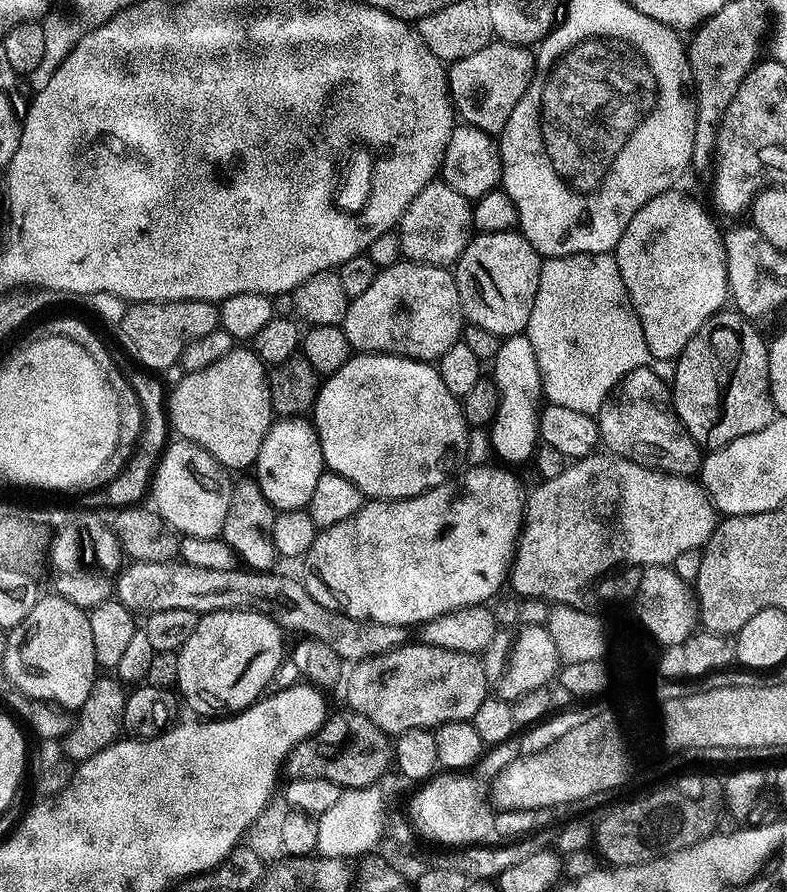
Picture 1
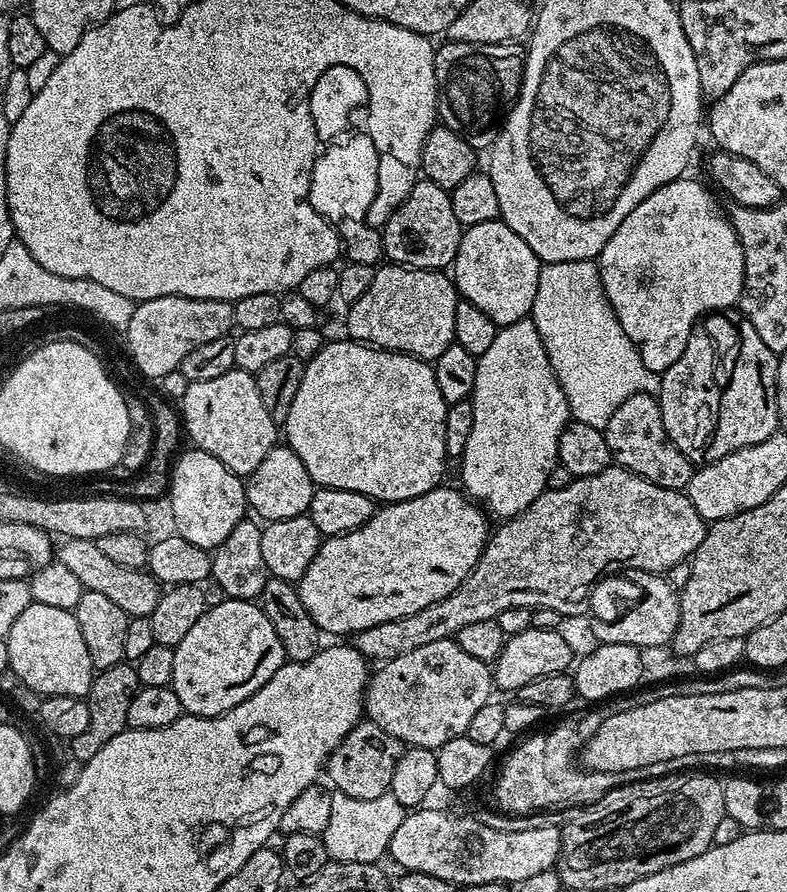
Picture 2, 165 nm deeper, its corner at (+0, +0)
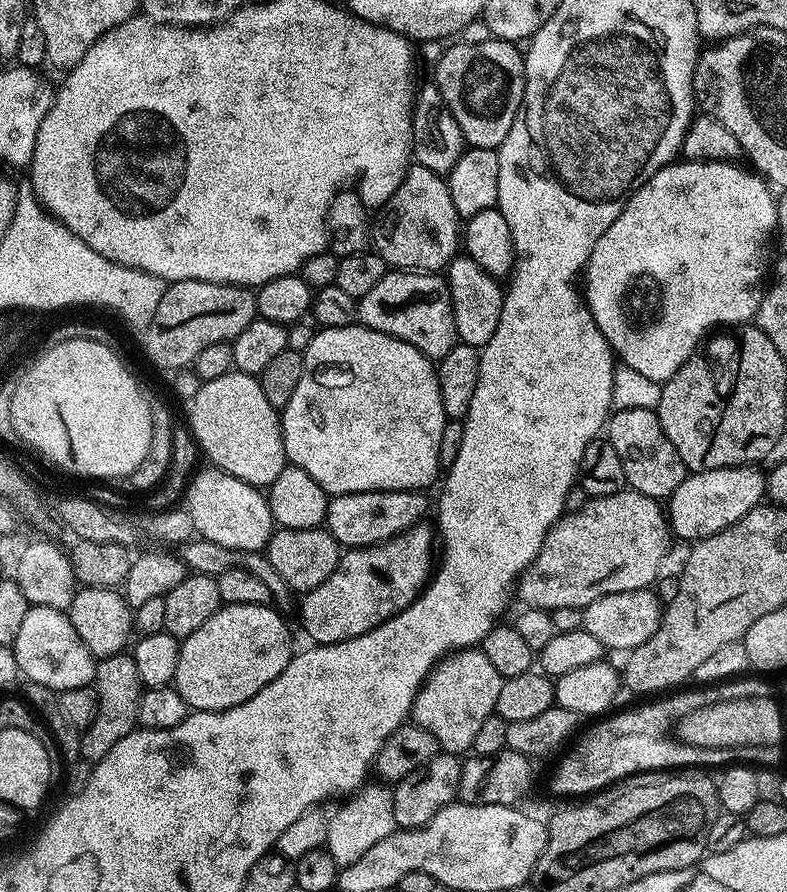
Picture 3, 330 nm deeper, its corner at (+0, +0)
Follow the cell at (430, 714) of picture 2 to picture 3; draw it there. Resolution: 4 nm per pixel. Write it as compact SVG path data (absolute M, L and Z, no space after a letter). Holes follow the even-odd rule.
M475 647L461 648L449 652L436 661L424 683L416 692L410 713L411 719L420 728L434 734L437 745L443 751L453 754L467 753L482 722L496 711L498 690L502 690L505 677L490 666L490 658Z

